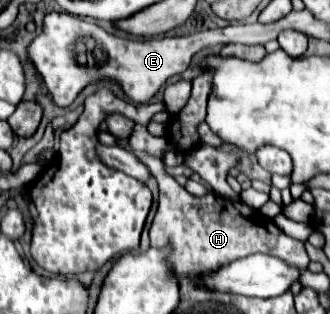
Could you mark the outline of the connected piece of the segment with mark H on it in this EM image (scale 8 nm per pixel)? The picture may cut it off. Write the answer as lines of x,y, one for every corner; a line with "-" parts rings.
171,150
165,154
163,160
145,156
141,152
135,152
135,156
149,166
149,170
159,182
159,208
149,236
151,236
151,246
169,248
167,262
169,266
173,266
173,272
179,278
179,286
183,280
189,280
193,284
191,280
193,276
217,270
223,264
229,264
237,258
245,258
249,254
271,254
289,262
289,266
295,266
299,270
307,268
309,256
305,252
305,244
287,236
285,232
277,232
277,226
269,224
269,220
265,220
265,216
259,214
257,210
249,208
243,202
225,200
215,192
197,198
189,194
183,186
179,186
175,178
165,172
165,166
181,164
181,160
185,160
181,152

